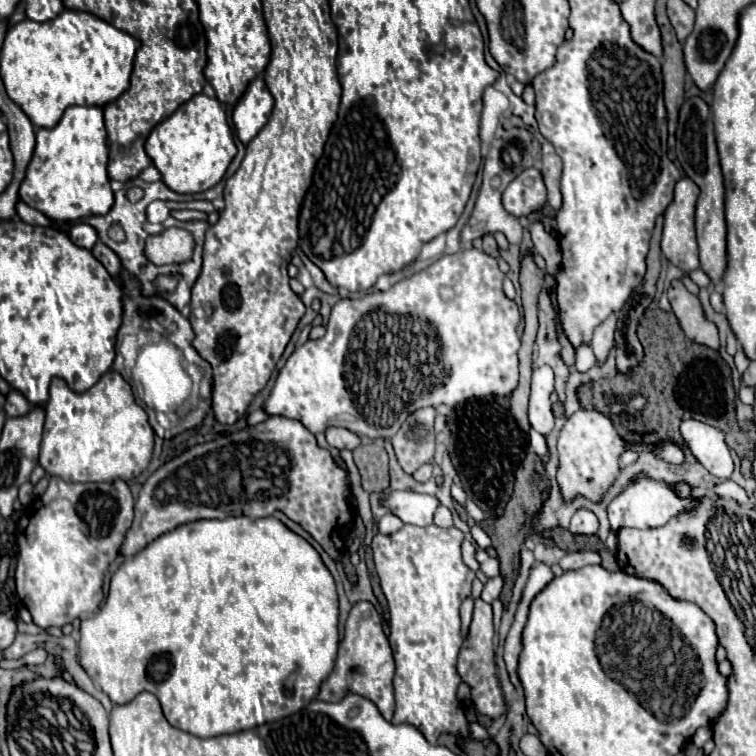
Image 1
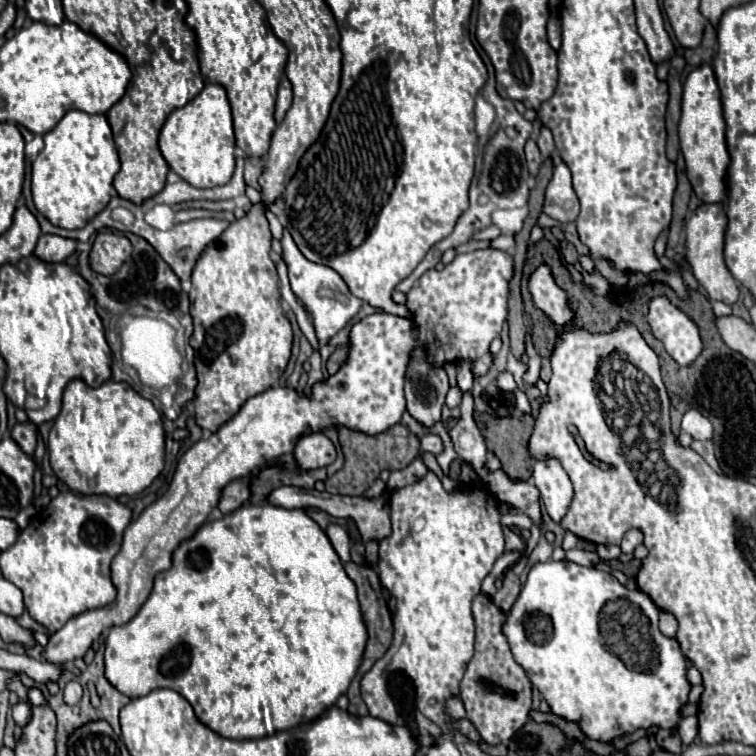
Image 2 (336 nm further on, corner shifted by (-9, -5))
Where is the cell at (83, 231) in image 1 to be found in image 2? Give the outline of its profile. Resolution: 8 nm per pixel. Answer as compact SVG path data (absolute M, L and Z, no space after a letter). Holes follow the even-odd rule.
M40 235L34 255L46 263L62 263L76 249L74 239L64 239L58 235Z

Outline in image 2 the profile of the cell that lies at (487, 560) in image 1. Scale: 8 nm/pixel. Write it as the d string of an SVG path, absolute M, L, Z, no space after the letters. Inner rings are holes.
M478 593L472 603L472 613L476 621L474 657L470 659L466 675L460 681L460 697L468 711L466 719L474 725L484 743L488 745L508 743L512 735L520 731L530 717L532 683L520 665L516 669L516 661L502 633L502 625L506 619L504 611L498 609L488 595Z

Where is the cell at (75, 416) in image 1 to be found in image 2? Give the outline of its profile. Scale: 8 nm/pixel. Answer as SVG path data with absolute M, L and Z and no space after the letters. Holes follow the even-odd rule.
M74 379L64 391L62 411L50 429L48 453L56 477L76 493L108 497L136 495L144 491L164 467L164 427L160 411L152 405L152 401L138 395L128 383L110 379L94 389L88 387L82 379Z

